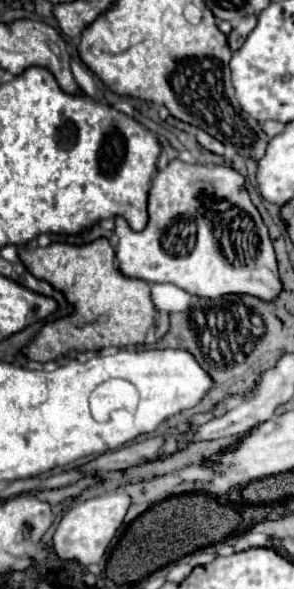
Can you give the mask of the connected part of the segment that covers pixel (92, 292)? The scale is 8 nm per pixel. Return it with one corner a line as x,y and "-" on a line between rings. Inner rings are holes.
96,239
84,245
50,243
48,247
26,245
18,253
22,265
38,279
48,281
62,291
72,305
72,313
60,321
46,323
28,343
26,357
38,363
60,359
78,349
106,349
140,345
150,327
154,327
156,309
150,301
150,285
142,279
132,279
120,273
116,255
108,239

